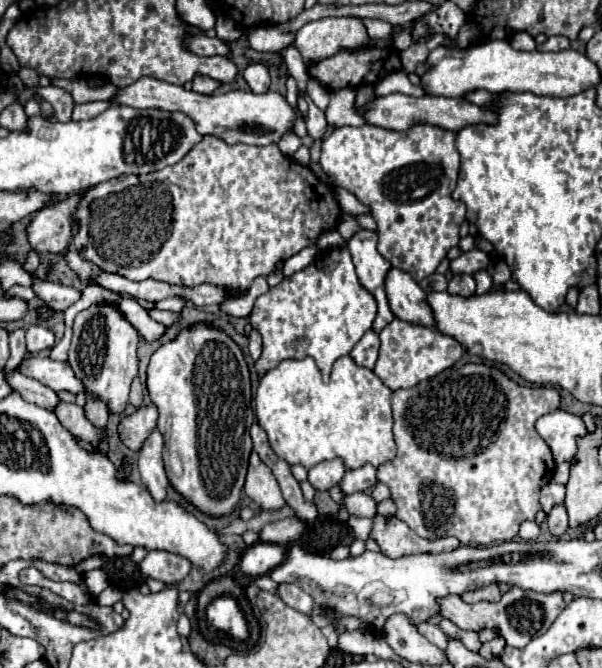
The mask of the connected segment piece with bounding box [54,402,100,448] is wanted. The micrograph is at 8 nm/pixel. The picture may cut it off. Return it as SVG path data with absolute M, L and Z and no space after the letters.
M58 402L58 406L54 408L54 414L58 416L60 424L68 432L72 432L74 436L80 436L82 440L88 440L96 448L96 442L100 440L100 432L86 420L84 408L68 402Z

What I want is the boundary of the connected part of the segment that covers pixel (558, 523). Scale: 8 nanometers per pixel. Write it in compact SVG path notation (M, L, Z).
M556 504L550 512L548 512L548 526L550 532L554 536L562 536L568 528L568 514L566 514L566 506L564 504Z

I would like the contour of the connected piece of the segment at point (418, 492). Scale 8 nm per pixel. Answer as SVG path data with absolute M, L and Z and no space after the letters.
M464 364L460 368L448 368L444 372L440 372L438 376L424 380L412 388L406 390L396 390L392 394L392 412L394 412L394 440L398 446L396 458L388 460L384 464L378 466L378 482L384 482L390 492L392 492L392 500L398 506L396 518L400 518L402 522L406 522L418 536L422 538L444 538L444 536L456 536L462 544L474 542L480 546L488 546L490 542L506 542L512 540L518 534L518 526L524 520L532 520L540 508L538 498L540 498L540 490L544 484L548 484L554 476L554 458L550 448L546 446L546 442L536 434L534 430L534 422L548 412L554 412L560 404L560 394L556 392L556 388L550 386L520 386L514 380L510 380L504 372L500 372L494 366L488 364Z

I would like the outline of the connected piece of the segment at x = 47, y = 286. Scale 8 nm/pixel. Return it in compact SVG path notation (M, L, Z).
M34 278L32 288L34 288L34 292L36 292L44 302L48 302L54 310L66 310L66 308L70 308L70 306L80 298L80 290L68 288L68 286L62 286L62 284L56 284L56 282L52 282L52 280Z

